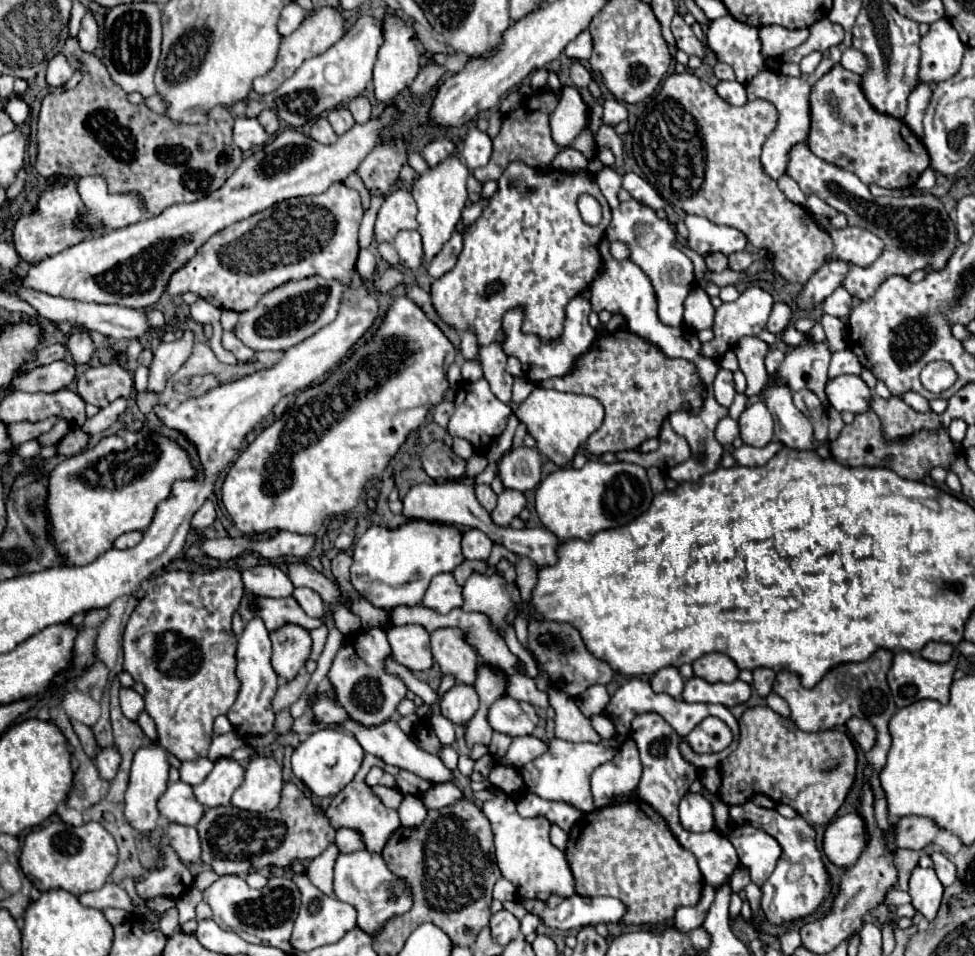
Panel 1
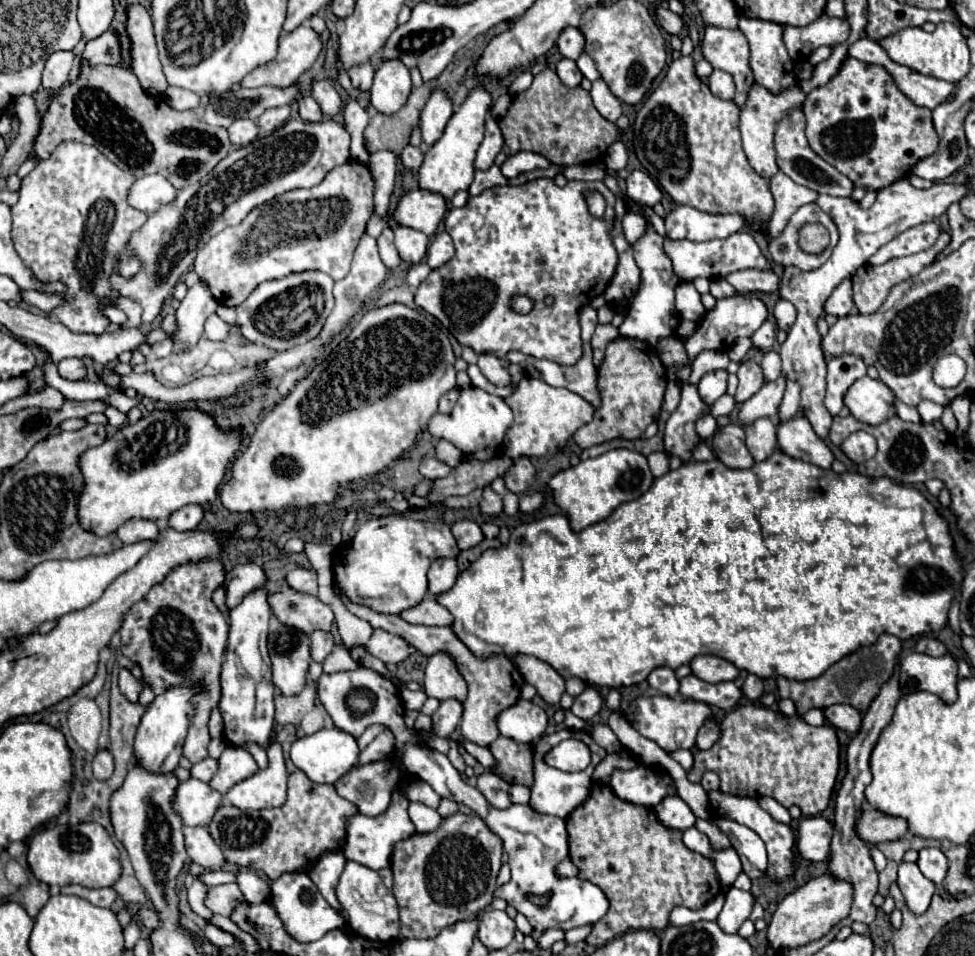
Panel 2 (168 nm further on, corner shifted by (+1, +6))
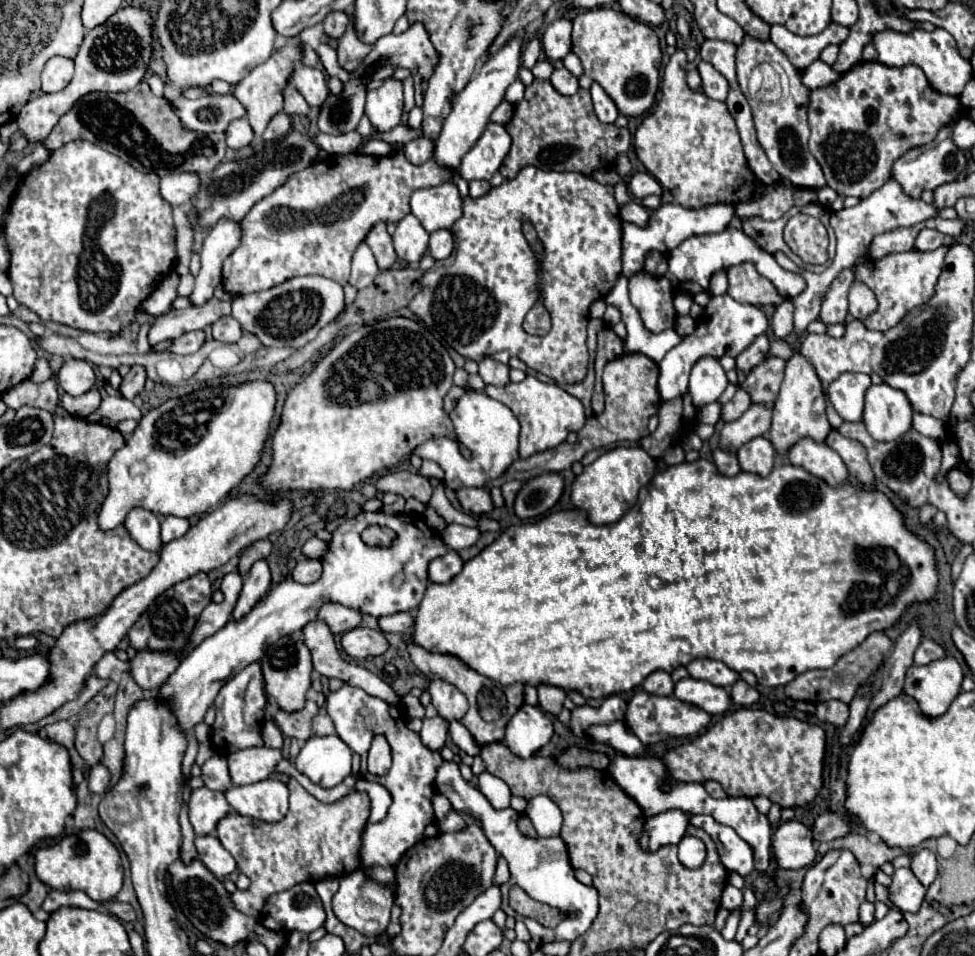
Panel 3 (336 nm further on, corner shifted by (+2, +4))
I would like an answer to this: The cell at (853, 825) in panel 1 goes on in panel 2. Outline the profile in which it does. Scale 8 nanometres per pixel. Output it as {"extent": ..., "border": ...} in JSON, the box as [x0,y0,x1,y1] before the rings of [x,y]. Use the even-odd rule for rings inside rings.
{"extent":[797,815,833,861],"border":[[[821,815],[805,819],[797,827],[797,853],[809,861],[829,861],[833,823]]]}

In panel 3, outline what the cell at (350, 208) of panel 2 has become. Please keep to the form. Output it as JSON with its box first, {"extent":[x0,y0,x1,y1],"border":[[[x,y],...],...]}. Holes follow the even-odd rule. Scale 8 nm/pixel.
{"extent":[222,151,454,295],"border":[[[402,151],[386,157],[372,157],[364,153],[328,155],[326,159],[308,165],[306,169],[290,175],[284,185],[260,199],[250,213],[242,219],[244,239],[240,247],[224,261],[222,283],[230,293],[246,295],[264,291],[298,275],[322,275],[340,285],[348,283],[350,261],[356,247],[366,239],[368,231],[378,223],[398,223],[410,213],[410,195],[420,187],[440,183],[454,183],[454,169],[428,159],[422,165],[412,165]]]}

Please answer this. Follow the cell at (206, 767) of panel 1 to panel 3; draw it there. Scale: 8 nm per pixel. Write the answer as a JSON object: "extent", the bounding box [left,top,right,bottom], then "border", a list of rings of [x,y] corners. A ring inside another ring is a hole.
{"extent":[202,755,232,791],"border":[[[222,755],[210,757],[202,765],[202,781],[212,791],[228,791],[232,787],[232,781],[230,781],[226,757],[222,757]]]}

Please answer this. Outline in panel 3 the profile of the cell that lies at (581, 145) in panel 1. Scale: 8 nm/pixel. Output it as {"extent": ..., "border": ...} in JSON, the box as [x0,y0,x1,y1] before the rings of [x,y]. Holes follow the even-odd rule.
{"extent":[500,79,632,179],"border":[[[534,79],[534,83],[530,87],[526,87],[524,99],[516,105],[512,121],[506,125],[506,131],[512,135],[512,151],[506,155],[506,159],[500,167],[500,173],[504,179],[514,179],[518,175],[518,171],[528,165],[540,167],[544,171],[578,171],[584,175],[590,175],[600,169],[612,169],[616,157],[624,155],[632,143],[630,131],[626,127],[618,129],[616,125],[602,125],[598,121],[598,117],[592,109],[590,91],[580,89],[576,95],[564,97],[552,87],[550,81],[542,81],[542,79]]]}

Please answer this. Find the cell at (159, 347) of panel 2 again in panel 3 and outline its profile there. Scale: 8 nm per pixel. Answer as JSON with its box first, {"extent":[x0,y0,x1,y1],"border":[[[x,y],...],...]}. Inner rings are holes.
{"extent":[170,329,206,355],"border":[[[200,329],[200,331],[190,331],[190,333],[184,333],[182,337],[178,337],[178,339],[172,343],[170,351],[172,351],[172,353],[178,353],[178,355],[194,353],[194,351],[198,351],[198,349],[202,347],[204,339],[206,339],[206,333],[204,333],[202,329]]]}

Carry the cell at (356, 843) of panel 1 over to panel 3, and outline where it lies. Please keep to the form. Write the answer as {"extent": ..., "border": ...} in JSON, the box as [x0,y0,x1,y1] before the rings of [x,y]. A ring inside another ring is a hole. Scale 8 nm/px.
{"extent":[326,683,442,867],"border":[[[348,683],[342,685],[336,693],[330,693],[326,699],[326,711],[332,717],[336,725],[338,737],[362,759],[362,777],[366,781],[376,781],[392,793],[392,805],[390,813],[384,821],[380,823],[368,823],[362,835],[362,867],[372,867],[372,865],[396,865],[400,857],[418,841],[424,839],[424,829],[426,825],[434,823],[434,807],[432,807],[432,797],[436,795],[436,771],[442,765],[442,757],[438,751],[428,751],[420,743],[420,735],[410,731],[406,727],[406,717],[402,709],[390,707],[380,699],[374,699],[366,695],[362,689],[352,687]],[[380,731],[386,735],[390,747],[392,747],[392,767],[386,775],[376,777],[370,775],[366,769],[366,753],[372,743],[372,735]]]}

